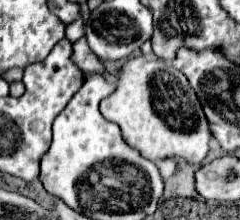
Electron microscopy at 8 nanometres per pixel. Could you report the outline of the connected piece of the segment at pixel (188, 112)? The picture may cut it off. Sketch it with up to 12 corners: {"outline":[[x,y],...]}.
{"outline":[[130,58],[100,102],[152,162],[202,162],[208,122],[160,58]]}

